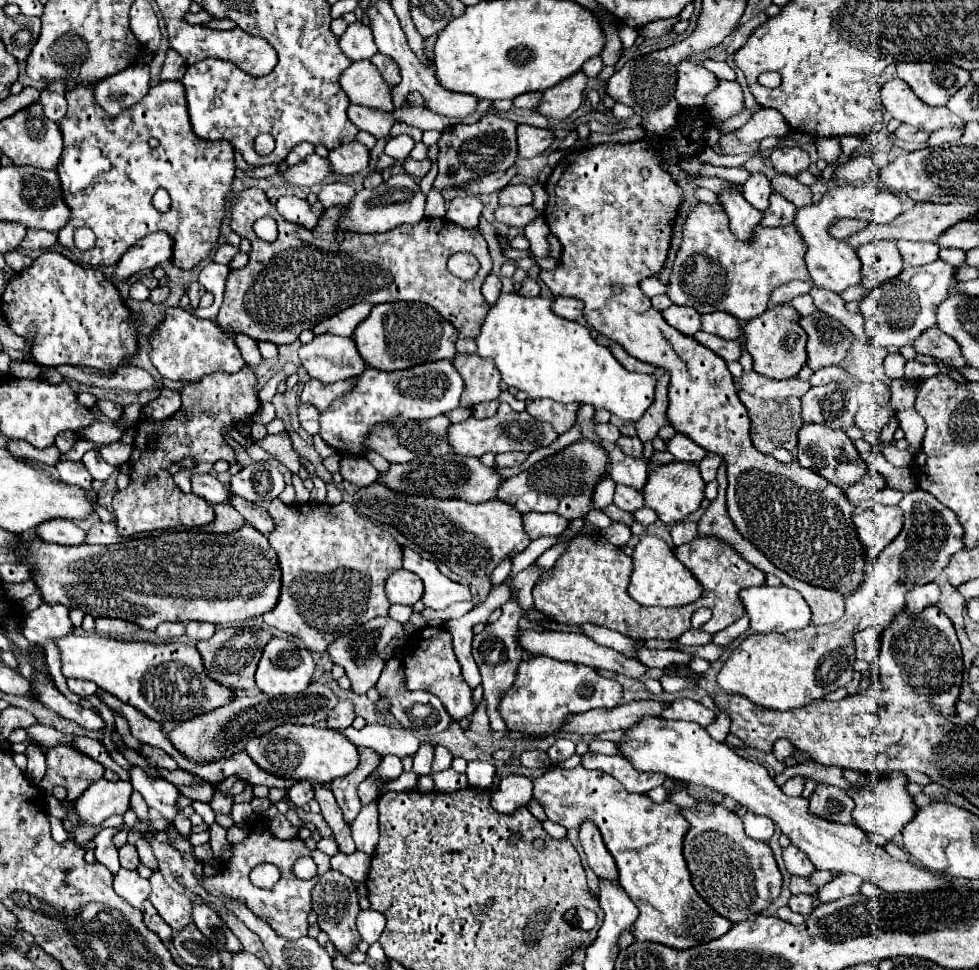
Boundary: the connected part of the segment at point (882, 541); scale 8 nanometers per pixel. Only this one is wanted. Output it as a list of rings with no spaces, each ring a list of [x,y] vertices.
[[[875,505],[863,513],[857,513],[853,523],[857,527],[857,537],[865,547],[867,567],[879,559],[879,553],[883,553],[883,549],[899,535],[903,527],[901,509],[883,505]]]

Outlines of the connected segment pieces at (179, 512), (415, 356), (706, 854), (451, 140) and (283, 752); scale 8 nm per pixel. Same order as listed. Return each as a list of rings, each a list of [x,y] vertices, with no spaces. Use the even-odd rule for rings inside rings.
[[[244,366],[235,375],[213,373],[199,381],[189,383],[179,391],[181,409],[161,421],[141,419],[137,443],[131,451],[131,483],[127,489],[117,491],[113,497],[113,515],[117,521],[117,533],[121,537],[131,537],[135,533],[147,531],[183,531],[189,527],[205,527],[215,521],[213,509],[201,497],[181,493],[175,485],[169,467],[181,459],[193,459],[195,463],[215,463],[219,459],[229,465],[237,463],[237,453],[231,447],[231,429],[241,423],[247,423],[259,411],[257,397],[257,375]],[[151,427],[157,427],[153,437]],[[143,439],[149,441],[147,447]],[[193,499],[193,503],[191,503]]]
[[[423,303],[375,305],[369,317],[361,321],[353,333],[353,341],[359,355],[363,355],[363,361],[381,371],[401,371],[437,359],[453,359],[457,339],[459,335],[455,327]]]
[[[699,803],[697,811],[681,811],[691,823],[685,835],[685,861],[691,871],[695,891],[709,903],[709,907],[731,923],[745,921],[765,911],[781,893],[783,877],[775,863],[773,851],[767,843],[749,839],[743,831],[743,821],[737,813],[719,805]]]
[[[487,115],[473,125],[457,123],[443,131],[439,139],[439,147],[441,147],[439,161],[437,161],[439,173],[435,179],[435,187],[449,189],[453,185],[459,185],[495,171],[505,171],[511,165],[515,165],[519,157],[517,123],[503,117],[493,117],[493,115]]]
[[[279,725],[271,733],[263,733],[263,737],[251,737],[245,751],[267,773],[311,783],[331,783],[335,777],[353,771],[359,763],[359,753],[349,739],[333,729],[317,729],[313,725]]]

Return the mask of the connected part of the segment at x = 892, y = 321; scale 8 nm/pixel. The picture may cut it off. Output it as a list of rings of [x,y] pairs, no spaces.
[[[939,259],[921,267],[905,267],[901,275],[871,291],[861,303],[865,333],[869,335],[871,345],[903,347],[913,343],[925,329],[933,327],[937,323],[935,309],[943,299],[947,299],[949,289],[955,285],[953,275],[953,265]]]

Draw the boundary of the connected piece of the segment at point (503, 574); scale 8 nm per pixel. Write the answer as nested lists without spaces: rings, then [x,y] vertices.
[[[503,561],[501,565],[497,565],[497,569],[491,573],[491,585],[499,585],[507,579],[509,573],[509,561]]]

